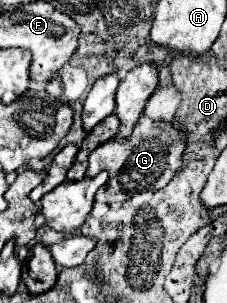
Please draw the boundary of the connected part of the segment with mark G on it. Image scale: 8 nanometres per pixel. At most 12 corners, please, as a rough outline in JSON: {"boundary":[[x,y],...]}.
{"boundary":[[145,114],[89,156],[97,202],[125,202],[183,168],[187,132]]}

